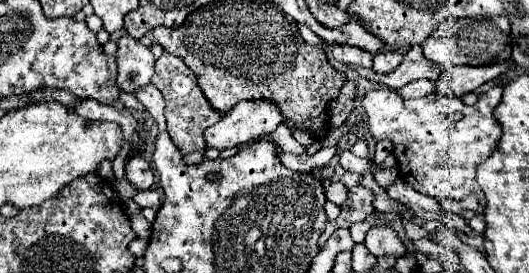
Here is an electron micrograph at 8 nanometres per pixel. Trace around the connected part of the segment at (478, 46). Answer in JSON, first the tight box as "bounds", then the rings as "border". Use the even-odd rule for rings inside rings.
{"bounds":[421,17,511,65],"border":[[[495,17],[493,21],[477,21],[477,19],[449,19],[443,21],[435,33],[421,45],[423,55],[441,65],[489,65],[489,63],[503,63],[511,59],[511,23],[507,17]],[[509,51],[509,53],[507,53]]]}

